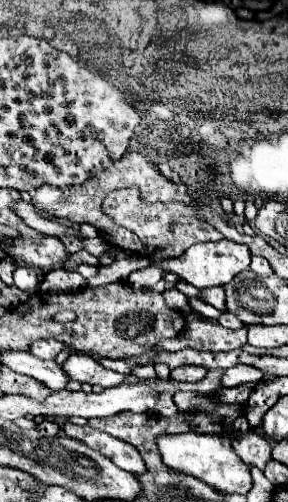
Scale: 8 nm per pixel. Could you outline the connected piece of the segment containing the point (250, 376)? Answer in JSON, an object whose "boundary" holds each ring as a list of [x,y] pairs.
{"boundary":[[[236,364],[228,370],[224,370],[222,376],[222,388],[234,388],[240,384],[248,384],[248,382],[258,382],[264,376],[262,370],[248,366],[248,364]]]}

